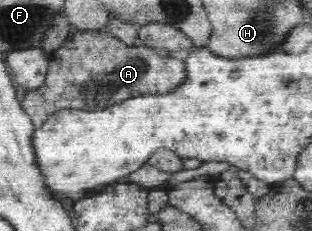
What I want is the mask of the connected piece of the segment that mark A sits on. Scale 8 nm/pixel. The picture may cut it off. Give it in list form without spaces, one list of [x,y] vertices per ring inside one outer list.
[[[82,31],[67,38],[51,55],[45,82],[41,88],[27,91],[21,108],[39,129],[51,115],[63,109],[97,112],[131,97],[173,92],[186,81],[187,75],[184,61],[174,54],[147,46],[127,46],[104,31]]]

